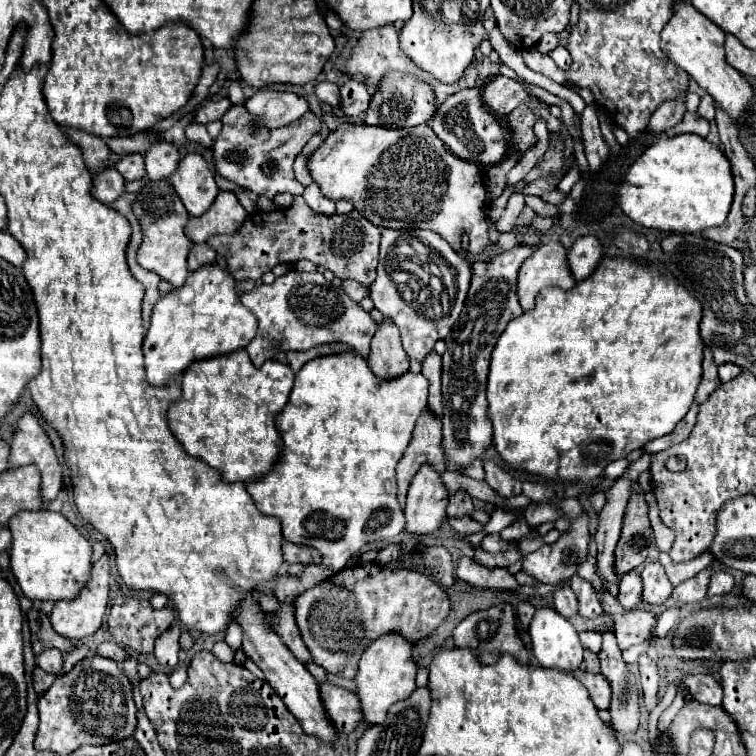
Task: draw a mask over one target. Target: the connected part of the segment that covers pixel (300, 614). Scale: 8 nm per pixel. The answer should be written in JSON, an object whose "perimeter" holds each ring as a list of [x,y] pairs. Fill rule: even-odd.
{"perimeter":[[[379,563],[345,567],[331,579],[301,593],[295,603],[295,621],[301,637],[317,665],[333,675],[355,679],[363,651],[381,635],[399,629],[409,641],[431,635],[449,613],[449,597],[429,575],[397,569],[389,571]]]}

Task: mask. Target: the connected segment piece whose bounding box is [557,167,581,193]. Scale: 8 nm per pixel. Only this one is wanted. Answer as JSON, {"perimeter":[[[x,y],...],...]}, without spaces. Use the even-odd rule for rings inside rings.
{"perimeter":[[[573,167],[573,169],[561,179],[561,183],[559,183],[557,189],[563,191],[563,193],[569,193],[571,187],[573,187],[577,181],[581,181],[581,169],[579,169],[579,167]]]}

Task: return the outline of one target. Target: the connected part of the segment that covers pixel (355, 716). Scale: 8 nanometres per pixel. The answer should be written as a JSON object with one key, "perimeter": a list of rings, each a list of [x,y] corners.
{"perimeter":[[[323,683],[319,689],[323,705],[327,705],[327,713],[335,721],[335,727],[345,735],[353,733],[363,723],[363,709],[357,693],[331,683]]]}

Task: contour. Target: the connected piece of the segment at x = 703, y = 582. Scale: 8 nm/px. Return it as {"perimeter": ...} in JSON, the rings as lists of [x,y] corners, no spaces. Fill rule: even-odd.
{"perimeter":[[[713,567],[703,569],[701,573],[697,573],[693,579],[681,583],[679,587],[673,589],[671,599],[675,603],[693,603],[693,601],[701,601],[707,595],[707,587],[709,587],[709,579],[715,573]]]}

